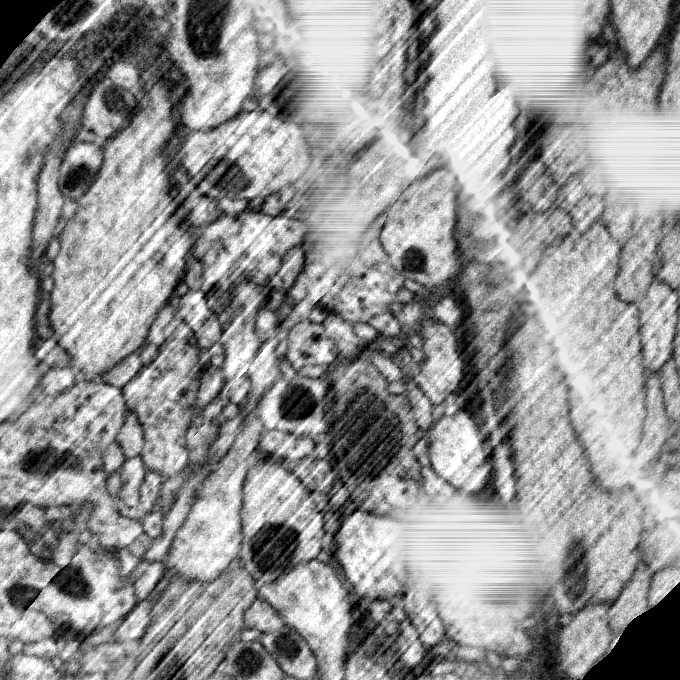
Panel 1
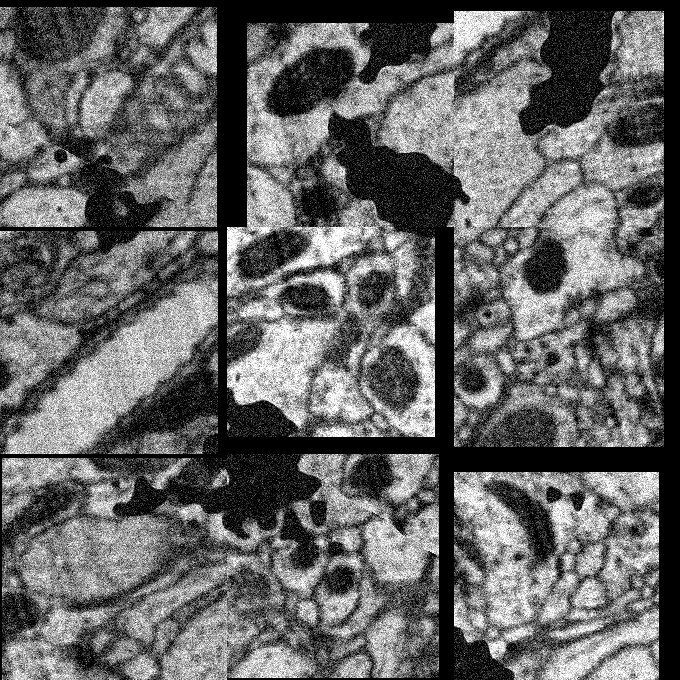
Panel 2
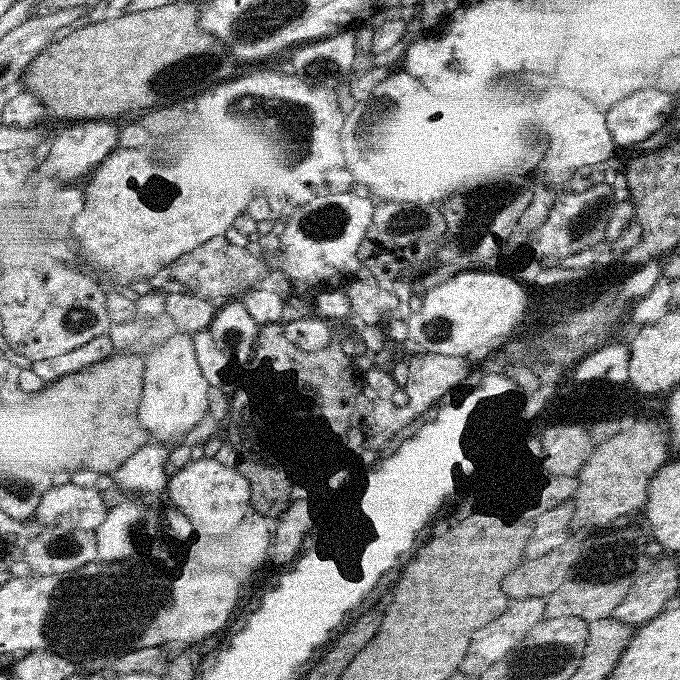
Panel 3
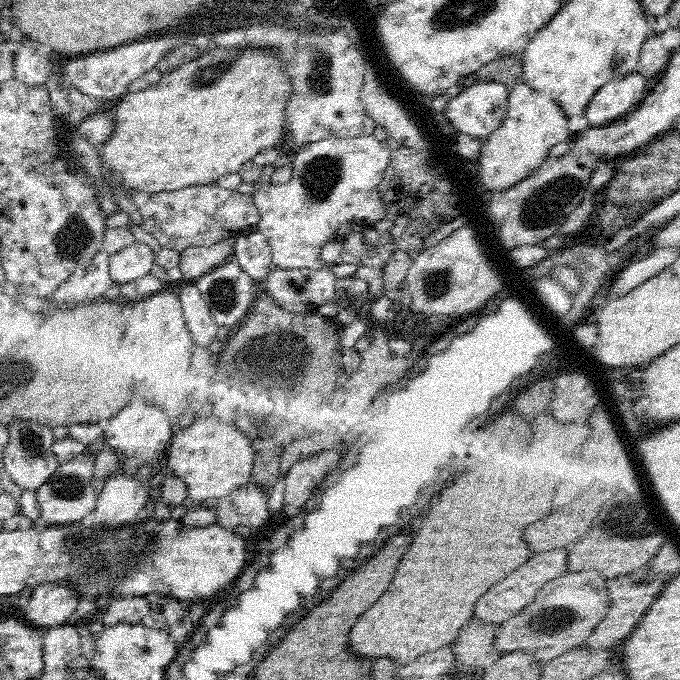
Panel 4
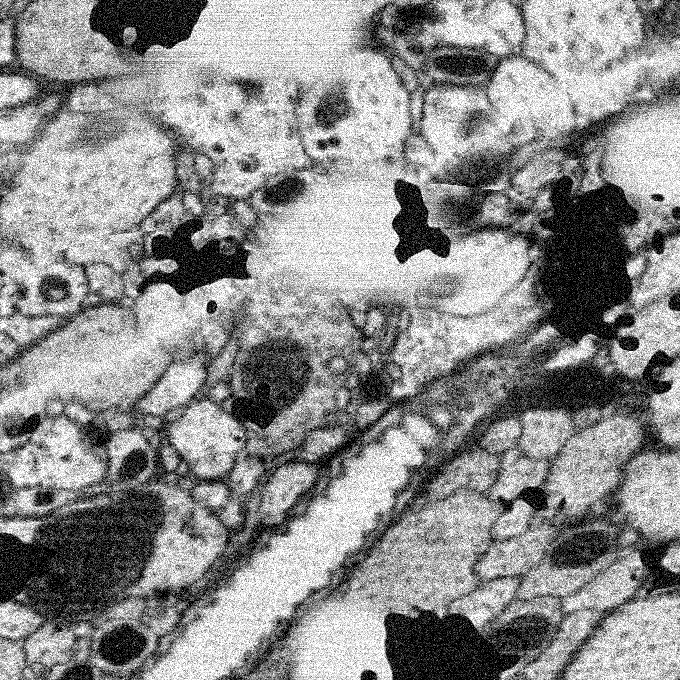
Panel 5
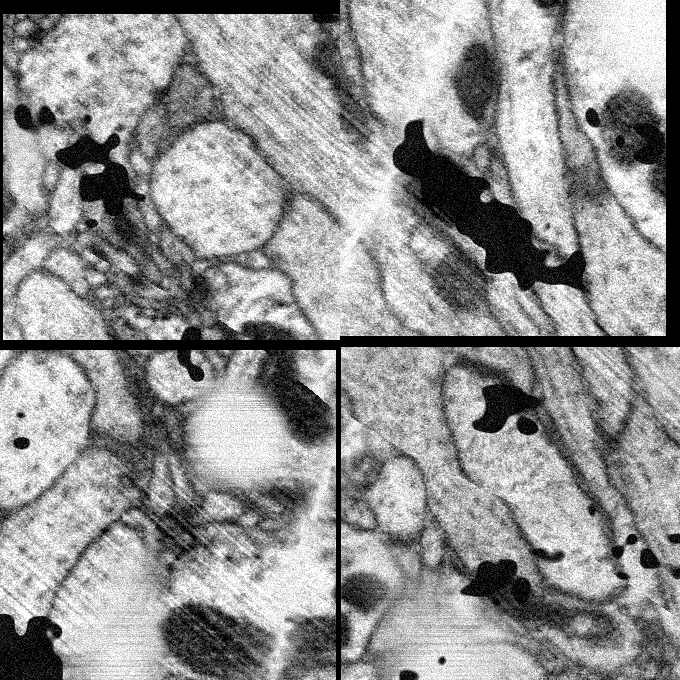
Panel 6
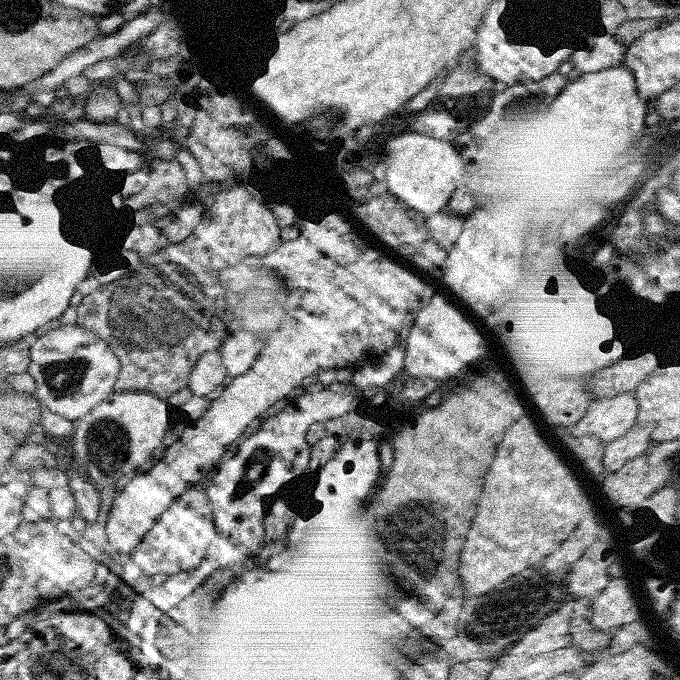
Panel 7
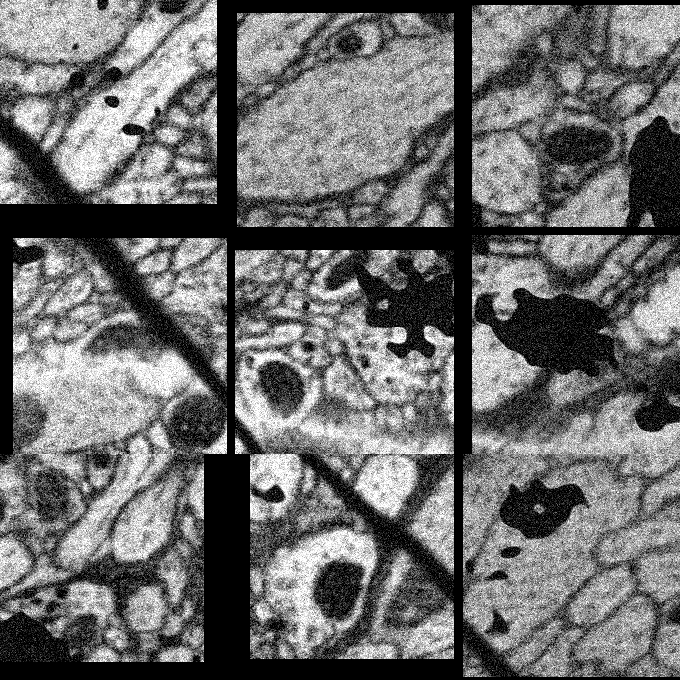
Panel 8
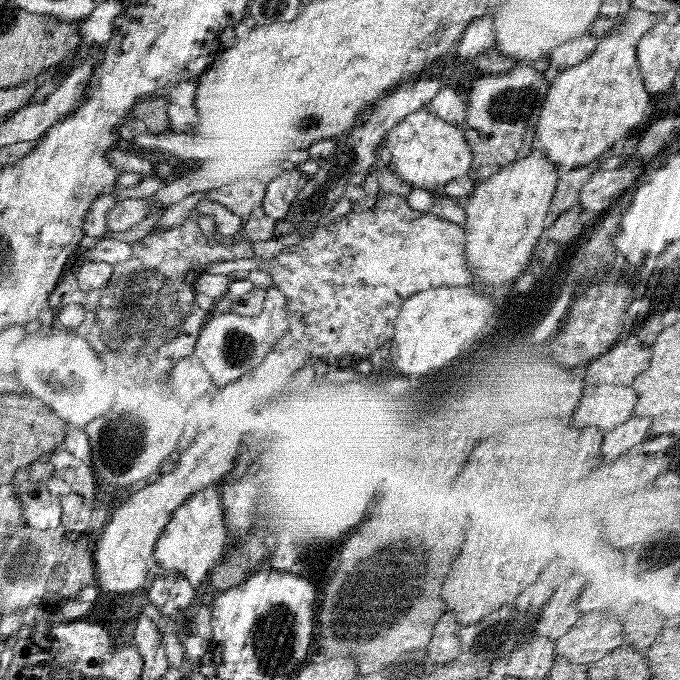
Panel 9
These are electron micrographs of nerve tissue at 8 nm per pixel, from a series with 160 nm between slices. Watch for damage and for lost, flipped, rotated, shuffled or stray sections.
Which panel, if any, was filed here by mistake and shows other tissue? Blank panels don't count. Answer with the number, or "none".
6

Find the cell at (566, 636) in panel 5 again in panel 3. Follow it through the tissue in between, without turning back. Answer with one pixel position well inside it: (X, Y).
(609, 637)

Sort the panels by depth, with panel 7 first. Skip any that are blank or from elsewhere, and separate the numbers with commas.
7, 9, 8, 1, 2, 4, 3, 5

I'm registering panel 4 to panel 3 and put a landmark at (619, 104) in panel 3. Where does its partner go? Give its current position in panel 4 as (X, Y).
(589, 90)

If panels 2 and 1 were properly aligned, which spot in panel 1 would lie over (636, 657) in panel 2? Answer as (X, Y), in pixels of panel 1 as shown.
(261, 459)

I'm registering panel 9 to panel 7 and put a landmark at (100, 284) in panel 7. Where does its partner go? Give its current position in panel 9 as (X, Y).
(77, 289)

